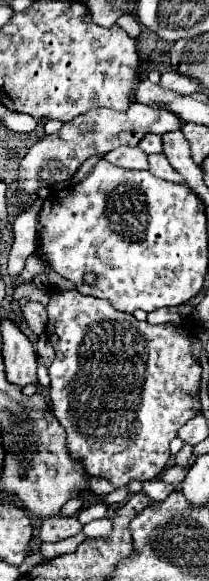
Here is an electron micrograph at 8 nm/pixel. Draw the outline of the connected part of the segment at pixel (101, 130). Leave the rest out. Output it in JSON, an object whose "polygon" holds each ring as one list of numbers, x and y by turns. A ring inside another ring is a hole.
{"polygon":[[133,102,129,106,127,112,117,112,111,108,93,108,87,114,81,114,69,122,63,124,63,128,59,130,59,134,51,134,45,136,43,140,39,140,29,152,27,156,21,160,19,166,19,190,17,194,25,194,25,196,33,196,37,192,37,186,53,186,57,180,67,180,71,178,79,166,95,156,95,154,107,154,119,146,137,146,141,142,141,138,149,132,155,134,165,134,171,130,181,128,183,122,171,114,165,108,151,108,139,102]]}

